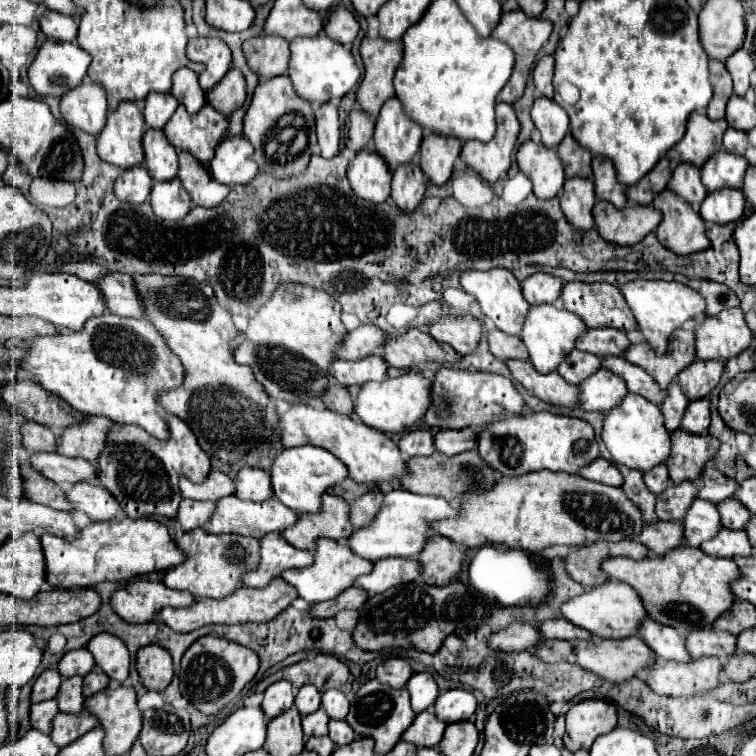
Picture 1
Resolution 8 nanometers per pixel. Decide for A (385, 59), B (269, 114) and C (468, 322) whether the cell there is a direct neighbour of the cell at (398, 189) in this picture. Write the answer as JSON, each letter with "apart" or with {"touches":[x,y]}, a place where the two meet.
{"A":"apart","B":"apart","C":"apart"}

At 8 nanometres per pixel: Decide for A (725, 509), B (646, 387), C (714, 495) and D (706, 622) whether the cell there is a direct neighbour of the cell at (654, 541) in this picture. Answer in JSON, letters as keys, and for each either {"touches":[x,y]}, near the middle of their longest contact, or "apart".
{"A":"apart","B":"apart","C":"apart","D":{"touches":[668,551]}}

